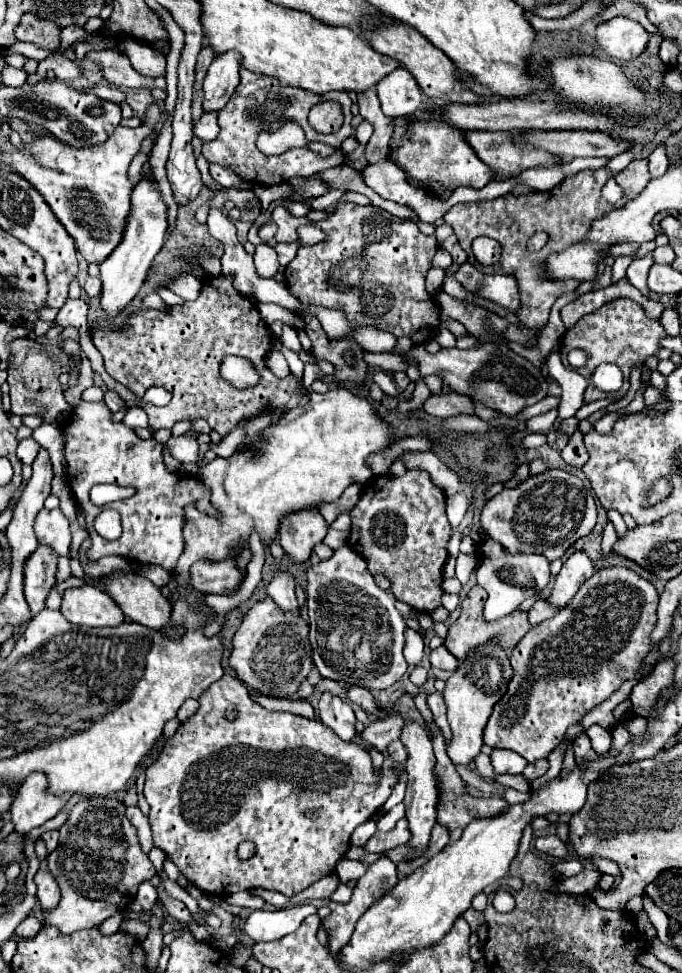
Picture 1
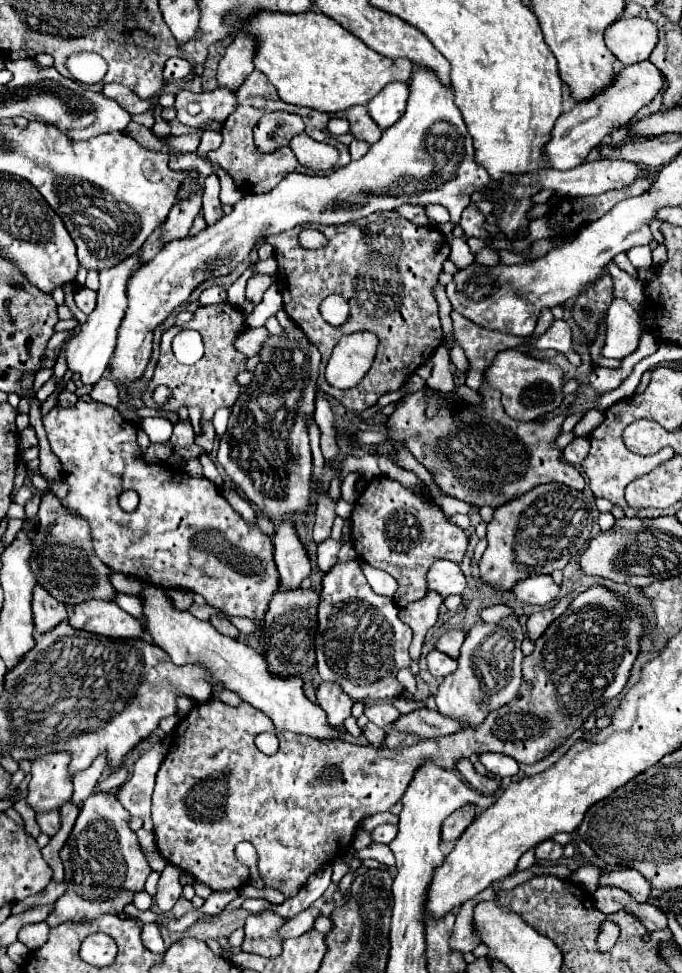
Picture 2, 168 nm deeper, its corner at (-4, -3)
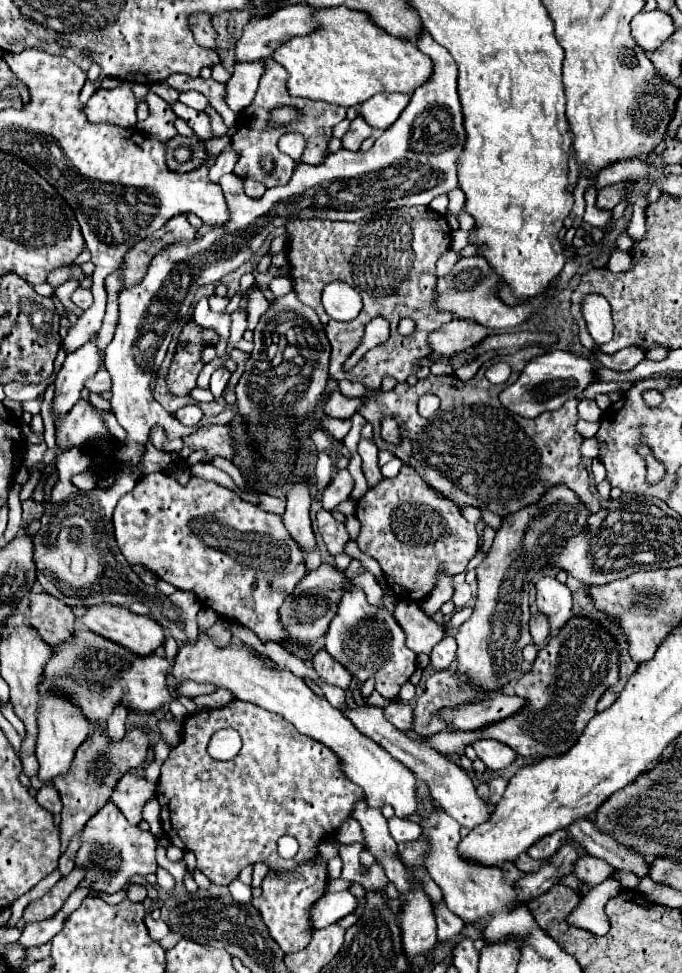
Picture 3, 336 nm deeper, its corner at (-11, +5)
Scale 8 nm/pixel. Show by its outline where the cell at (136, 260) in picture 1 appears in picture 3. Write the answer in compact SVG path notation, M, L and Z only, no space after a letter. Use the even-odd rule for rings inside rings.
M91 338L79 350L67 354L55 378L55 396L53 396L55 418L63 418L73 408L73 404L79 400L85 380L91 378L101 368L101 356L95 348L95 342L97 340Z

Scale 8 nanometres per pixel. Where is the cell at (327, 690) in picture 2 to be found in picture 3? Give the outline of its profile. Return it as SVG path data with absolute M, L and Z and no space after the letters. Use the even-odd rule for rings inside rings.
M321 648L315 656L313 656L313 668L317 670L317 674L333 684L333 686L341 686L343 690L347 690L351 686L351 672L345 670L345 666L341 666L333 656L329 656L329 652L325 648Z

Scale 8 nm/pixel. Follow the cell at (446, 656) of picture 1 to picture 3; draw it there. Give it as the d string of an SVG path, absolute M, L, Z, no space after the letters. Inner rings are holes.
M453 636L449 638L443 638L441 644L437 644L433 648L433 652L429 654L431 658L431 666L435 670L447 670L451 666L451 662L455 660L455 652L457 652L457 642Z

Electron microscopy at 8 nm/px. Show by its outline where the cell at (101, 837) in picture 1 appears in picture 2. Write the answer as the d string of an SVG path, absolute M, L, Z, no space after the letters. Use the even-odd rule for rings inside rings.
M92 794L82 806L78 820L70 832L70 838L66 840L64 848L60 850L60 860L64 864L66 872L66 894L56 900L54 910L48 914L46 924L48 926L60 926L62 922L88 922L102 914L120 914L126 904L134 900L134 894L144 890L144 882L150 876L152 868L148 866L148 860L144 858L138 836L130 828L130 814L124 810L124 806L114 798L114 794Z

